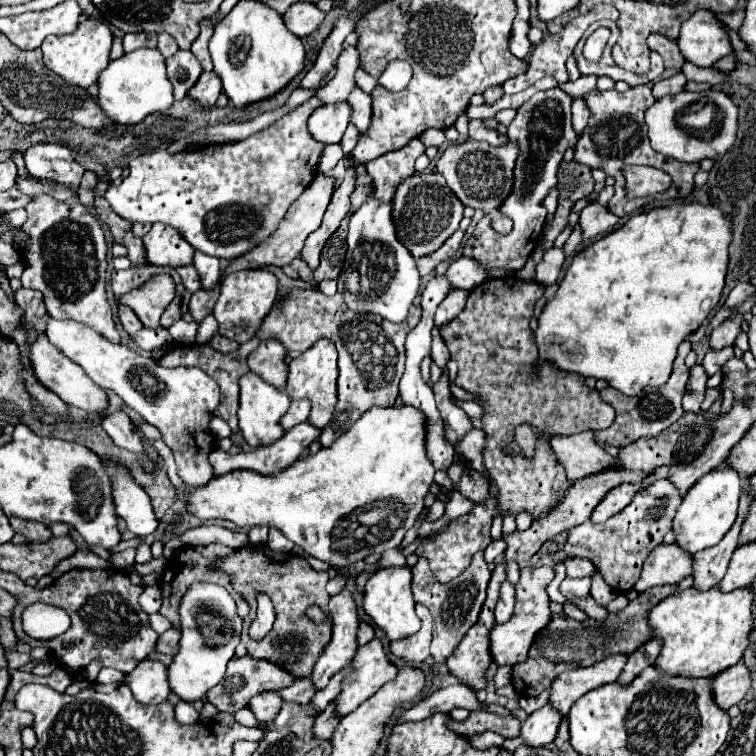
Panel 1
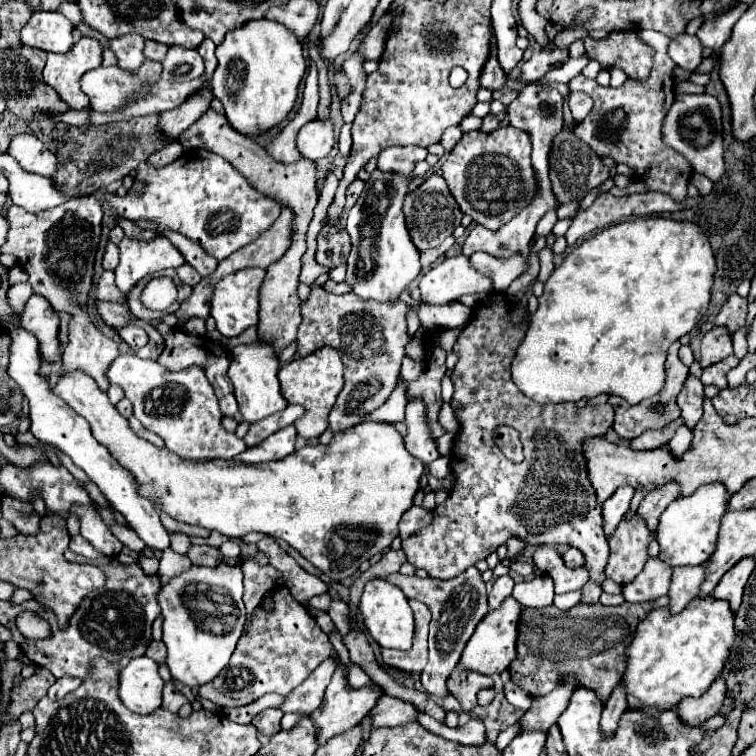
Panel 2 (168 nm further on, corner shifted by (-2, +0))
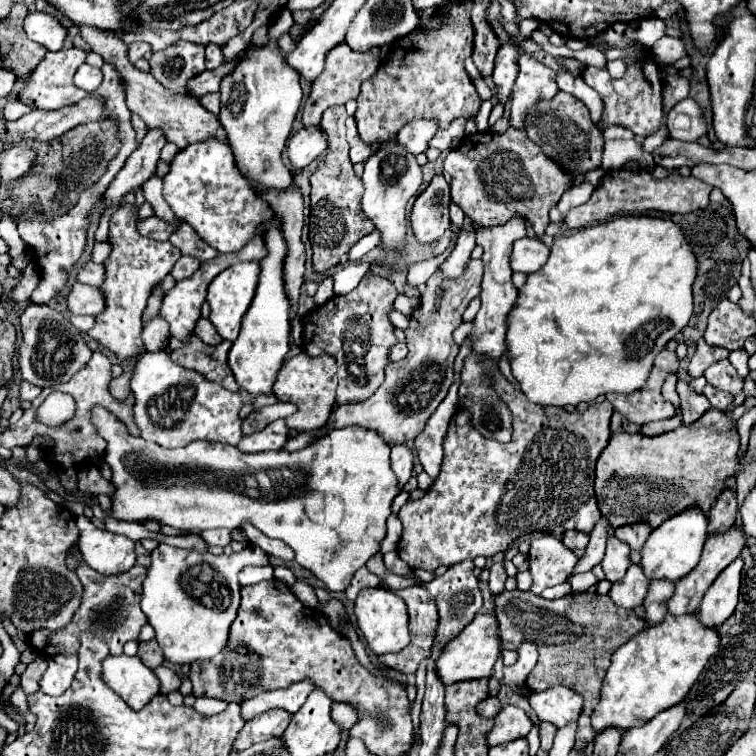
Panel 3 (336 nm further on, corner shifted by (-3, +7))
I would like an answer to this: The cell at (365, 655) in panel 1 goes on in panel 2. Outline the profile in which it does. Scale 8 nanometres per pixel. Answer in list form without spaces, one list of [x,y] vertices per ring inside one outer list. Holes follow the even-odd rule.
[[[342,665],[336,667],[330,685],[324,691],[322,705],[316,711],[312,711],[312,715],[310,715],[310,719],[312,719],[312,723],[316,727],[318,745],[324,745],[328,739],[332,739],[332,737],[336,737],[340,733],[346,733],[352,727],[356,727],[366,717],[366,713],[376,705],[376,697],[382,695],[378,689],[372,689],[372,687],[346,689],[346,675],[348,675],[348,667],[342,667]]]

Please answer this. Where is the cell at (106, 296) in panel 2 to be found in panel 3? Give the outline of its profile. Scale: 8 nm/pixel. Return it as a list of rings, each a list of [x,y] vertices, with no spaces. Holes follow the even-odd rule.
[[[89,262],[85,268],[79,270],[77,274],[77,280],[83,282],[83,284],[89,284],[89,286],[101,286],[101,280],[105,280],[105,266],[103,264],[95,264],[95,262]]]

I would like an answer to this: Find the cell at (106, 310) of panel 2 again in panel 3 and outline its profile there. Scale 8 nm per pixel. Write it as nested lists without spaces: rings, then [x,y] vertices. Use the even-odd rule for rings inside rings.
[[[75,282],[73,290],[67,298],[69,310],[73,314],[91,314],[91,316],[99,316],[105,310],[105,296],[101,296],[99,288]]]

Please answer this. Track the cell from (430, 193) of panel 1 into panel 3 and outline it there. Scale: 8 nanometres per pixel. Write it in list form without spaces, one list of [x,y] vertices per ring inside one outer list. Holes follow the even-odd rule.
[[[435,174],[429,186],[417,196],[411,210],[411,228],[421,244],[437,242],[451,226],[451,192],[443,174]]]

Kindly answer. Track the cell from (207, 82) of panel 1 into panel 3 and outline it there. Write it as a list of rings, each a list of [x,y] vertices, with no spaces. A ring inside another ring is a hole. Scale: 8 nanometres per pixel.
[[[151,128],[147,132],[141,146],[127,158],[123,170],[113,178],[113,182],[105,190],[107,206],[121,204],[123,196],[129,190],[143,186],[143,182],[155,174],[159,154],[161,154],[161,148],[165,146],[165,142],[167,142],[165,132],[159,132],[159,128]]]

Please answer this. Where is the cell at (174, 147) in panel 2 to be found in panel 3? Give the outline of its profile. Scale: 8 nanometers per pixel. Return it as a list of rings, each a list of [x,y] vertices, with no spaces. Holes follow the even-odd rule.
[[[95,242],[95,248],[93,248],[93,262],[95,264],[103,264],[105,258],[109,258],[109,252],[111,252],[111,246],[109,242]]]

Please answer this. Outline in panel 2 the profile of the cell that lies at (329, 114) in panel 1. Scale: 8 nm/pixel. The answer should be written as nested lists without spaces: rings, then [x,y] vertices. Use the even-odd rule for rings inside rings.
[[[314,119],[314,121],[306,123],[306,125],[298,131],[296,147],[298,147],[298,153],[300,153],[304,159],[318,161],[318,159],[326,157],[326,155],[332,151],[332,147],[334,147],[332,121],[330,121],[330,119],[326,119],[326,121]]]

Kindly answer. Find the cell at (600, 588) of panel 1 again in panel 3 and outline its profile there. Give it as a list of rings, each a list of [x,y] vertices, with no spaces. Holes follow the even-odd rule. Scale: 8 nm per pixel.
[[[483,360],[483,368],[493,380],[493,390],[513,414],[513,440],[509,444],[501,444],[481,436],[473,428],[469,408],[459,408],[449,424],[449,432],[443,442],[445,456],[439,478],[421,500],[409,500],[399,512],[399,518],[403,522],[403,536],[397,554],[411,568],[423,568],[433,572],[437,566],[449,568],[477,556],[491,558],[497,552],[505,552],[521,536],[533,532],[563,536],[563,532],[579,530],[589,534],[601,518],[593,492],[593,472],[601,450],[611,438],[609,420],[613,414],[613,406],[605,400],[601,404],[589,406],[585,412],[567,412],[565,408],[541,408],[539,404],[531,404],[527,396],[501,374],[499,366],[493,360]]]

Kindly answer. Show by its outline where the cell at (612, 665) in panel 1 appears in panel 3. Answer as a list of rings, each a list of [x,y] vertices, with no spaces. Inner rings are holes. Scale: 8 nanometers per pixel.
[[[505,706],[495,716],[495,726],[487,734],[487,744],[497,746],[509,740],[523,738],[529,734],[531,728],[533,728],[533,720],[523,710],[519,710],[517,706]]]

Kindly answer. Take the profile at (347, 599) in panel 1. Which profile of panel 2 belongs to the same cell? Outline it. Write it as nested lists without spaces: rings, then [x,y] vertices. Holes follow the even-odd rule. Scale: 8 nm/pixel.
[[[326,659],[322,665],[318,665],[304,683],[300,683],[290,695],[286,695],[284,703],[280,705],[280,711],[310,715],[316,707],[320,707],[324,687],[328,687],[328,679],[332,677],[334,669],[336,663],[332,659]]]

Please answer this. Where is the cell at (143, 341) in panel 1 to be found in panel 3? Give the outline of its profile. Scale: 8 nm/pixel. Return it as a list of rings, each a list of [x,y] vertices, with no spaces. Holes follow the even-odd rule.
[[[121,204],[121,208],[111,218],[109,242],[113,244],[113,252],[105,260],[105,282],[101,286],[101,290],[105,292],[107,308],[103,310],[103,314],[97,316],[97,324],[89,330],[89,336],[113,350],[119,360],[135,356],[143,346],[141,314],[145,310],[147,298],[151,296],[153,286],[165,274],[169,274],[173,264],[181,258],[181,254],[177,252],[177,248],[173,248],[171,242],[149,240],[137,232],[135,224],[137,214],[133,212],[133,204]]]

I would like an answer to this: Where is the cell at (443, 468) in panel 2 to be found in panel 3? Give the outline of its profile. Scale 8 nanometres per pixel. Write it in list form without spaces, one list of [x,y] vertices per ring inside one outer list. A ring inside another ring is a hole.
[[[468,336],[460,346],[459,353],[454,361],[454,382],[449,388],[445,400],[439,404],[435,414],[429,418],[425,430],[415,438],[415,450],[419,456],[419,462],[423,464],[425,472],[437,480],[441,472],[441,460],[443,460],[443,438],[447,434],[447,426],[451,416],[457,412],[459,406],[458,388],[461,383],[461,370],[466,356],[471,352],[471,337]]]

